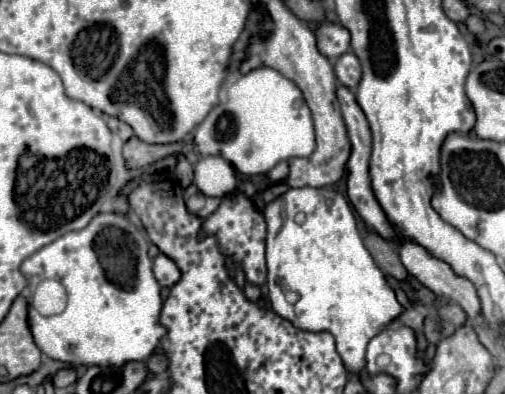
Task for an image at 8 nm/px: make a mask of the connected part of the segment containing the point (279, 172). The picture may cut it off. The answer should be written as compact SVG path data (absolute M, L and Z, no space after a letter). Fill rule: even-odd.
M279 162L279 164L267 174L267 178L273 180L273 182L283 182L283 180L287 180L287 176L289 176L289 164L287 164L287 162Z

